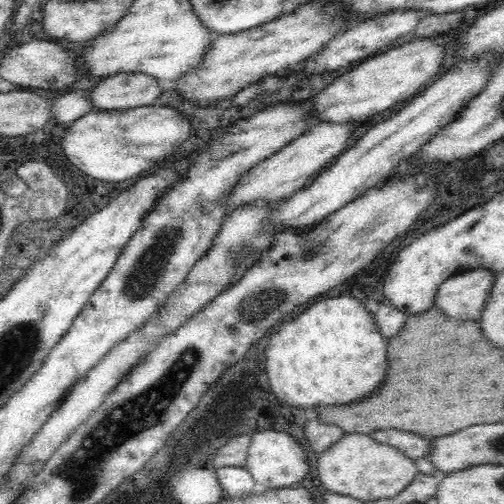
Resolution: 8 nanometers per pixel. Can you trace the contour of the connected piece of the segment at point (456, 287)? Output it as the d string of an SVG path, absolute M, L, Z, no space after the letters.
M476 268L451 276L440 284L435 305L452 321L479 319L497 272Z

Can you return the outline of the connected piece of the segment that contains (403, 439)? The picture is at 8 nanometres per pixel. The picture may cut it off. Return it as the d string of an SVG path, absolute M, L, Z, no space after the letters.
M384 430L370 434L376 442L388 443L390 446L408 454L412 460L420 457L427 458L431 448L432 438L420 438L416 434L398 432L398 430Z

